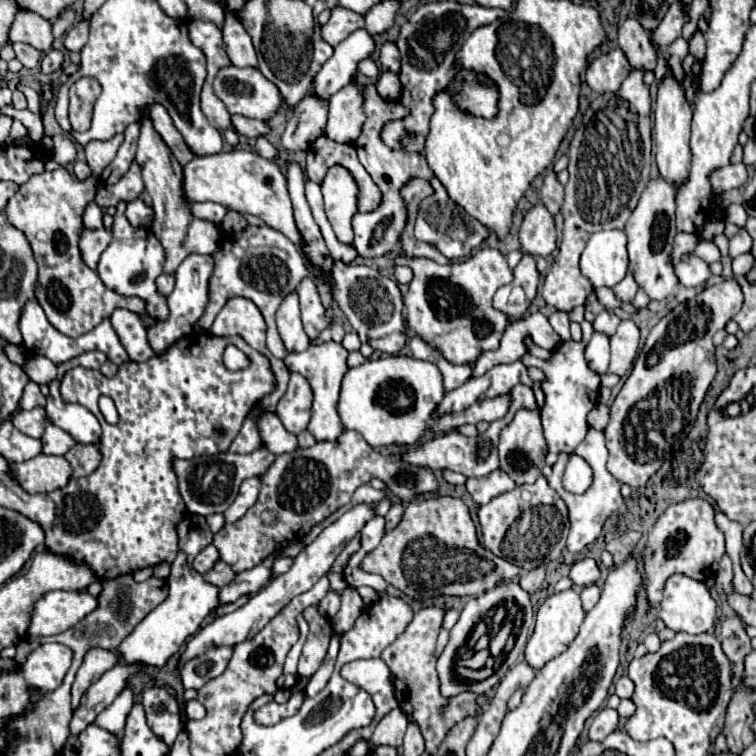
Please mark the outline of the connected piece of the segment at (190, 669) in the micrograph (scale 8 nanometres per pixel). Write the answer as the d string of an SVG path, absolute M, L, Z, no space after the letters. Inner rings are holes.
M212 645L206 653L190 659L180 671L184 689L196 689L196 691L202 689L210 679L224 673L230 657L232 657L232 647Z

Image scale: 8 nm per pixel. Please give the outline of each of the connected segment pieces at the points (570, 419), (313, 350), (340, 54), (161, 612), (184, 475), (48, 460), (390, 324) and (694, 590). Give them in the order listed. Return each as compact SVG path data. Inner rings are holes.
M584 321L582 323L582 341L568 341L568 343L560 343L560 347L552 353L550 361L542 361L538 357L526 355L522 359L522 363L526 367L538 367L546 373L546 381L542 383L544 395L546 395L546 403L542 407L542 427L546 429L546 441L548 441L548 449L552 453L572 453L576 449L576 445L586 437L588 433L588 413L596 407L598 403L598 391L600 391L600 373L592 371L588 361L584 359L584 349L594 333L592 323Z
M320 343L320 345L310 345L302 353L288 353L284 363L290 371L302 373L312 389L314 389L314 409L312 409L312 419L308 425L308 431L316 437L316 441L336 441L344 433L342 419L338 415L338 397L340 397L340 383L348 371L348 351L340 343Z
M358 29L350 33L338 47L334 47L334 55L324 63L324 67L314 77L312 93L328 99L338 89L348 85L362 59L368 59L374 51L374 37L366 29Z
M180 551L176 561L172 563L172 573L168 577L170 595L152 613L148 613L144 617L144 621L134 629L134 633L130 633L130 637L126 637L126 641L122 641L122 645L118 645L118 649L116 649L126 663L162 667L188 641L188 637L192 637L200 629L203 619L216 609L218 587L210 585L194 569L192 569L192 573L190 573L190 565L186 561L186 553Z
M262 447L248 455L238 455L238 453L226 451L226 453L192 459L192 461L178 459L178 461L174 461L174 469L178 473L180 495L188 507L188 511L198 513L198 515L210 515L210 513L224 513L228 509L228 505L234 501L234 497L238 495L242 481L264 475L274 461L276 461L276 455L272 451L268 451L266 447Z
M42 453L30 461L14 463L14 475L28 493L46 493L66 487L72 479L72 467L64 457Z
M336 261L332 267L332 277L336 281L334 299L338 301L340 309L348 317L350 325L360 335L362 343L372 345L372 349L384 351L384 353L398 353L404 343L404 319L402 319L402 295L396 285L396 281L384 277L380 271L366 267L366 265L342 265L342 261Z
M672 575L666 581L664 599L660 603L660 619L666 627L698 635L714 627L714 617L716 601L704 583L686 575Z

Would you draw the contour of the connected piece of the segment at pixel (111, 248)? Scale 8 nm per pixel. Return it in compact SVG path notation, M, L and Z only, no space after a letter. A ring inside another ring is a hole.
M120 201L114 215L114 229L112 229L112 243L102 253L98 263L98 275L104 281L104 285L124 297L138 297L146 303L146 311L150 317L158 321L166 321L170 317L170 309L166 303L166 297L156 289L156 279L164 271L164 249L160 243L150 241L148 229L136 229L126 219L126 205L128 201ZM114 281L124 289L114 289Z

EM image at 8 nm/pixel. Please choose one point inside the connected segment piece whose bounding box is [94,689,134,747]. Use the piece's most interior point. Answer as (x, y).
(113, 719)

